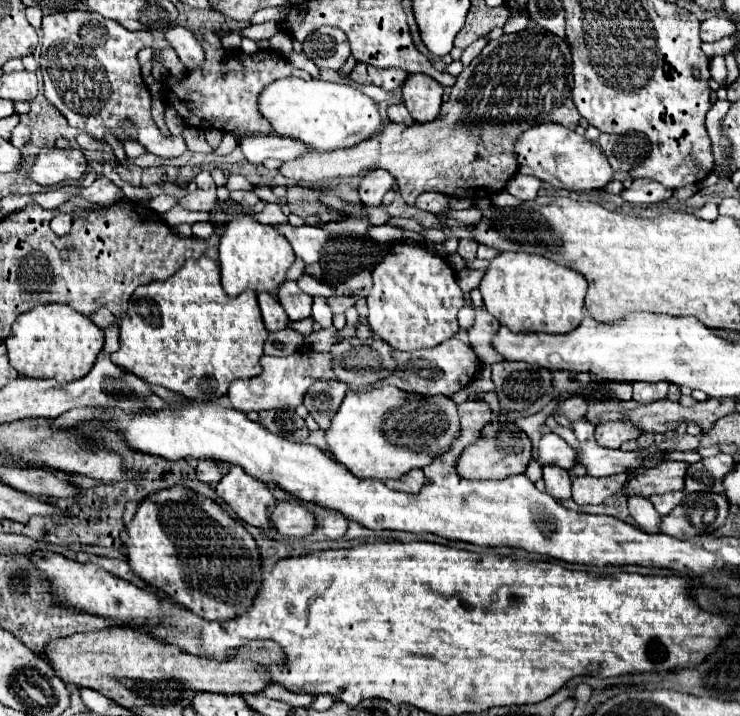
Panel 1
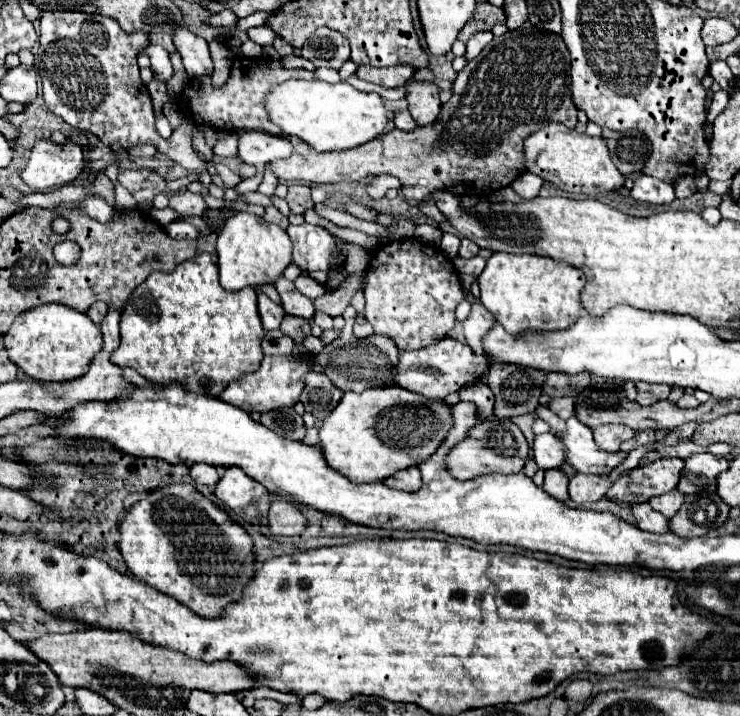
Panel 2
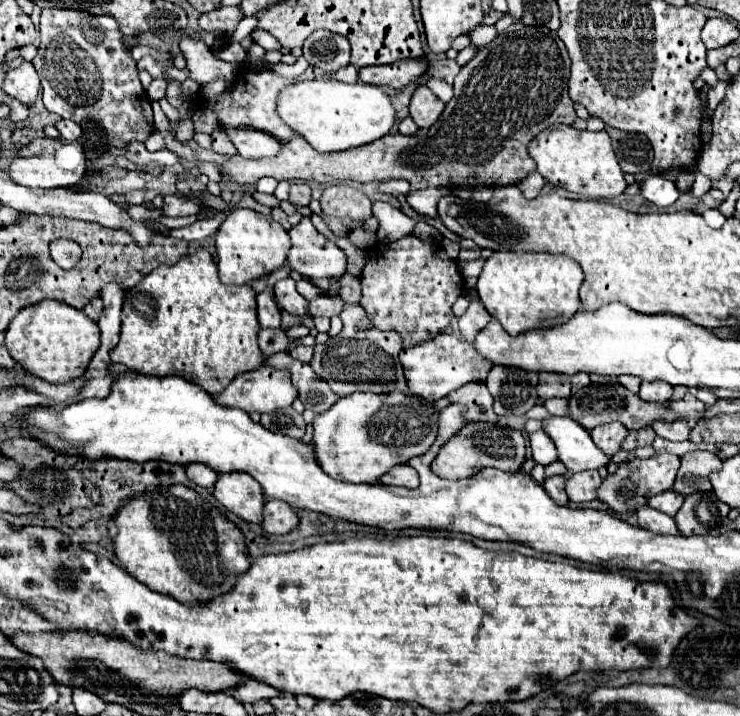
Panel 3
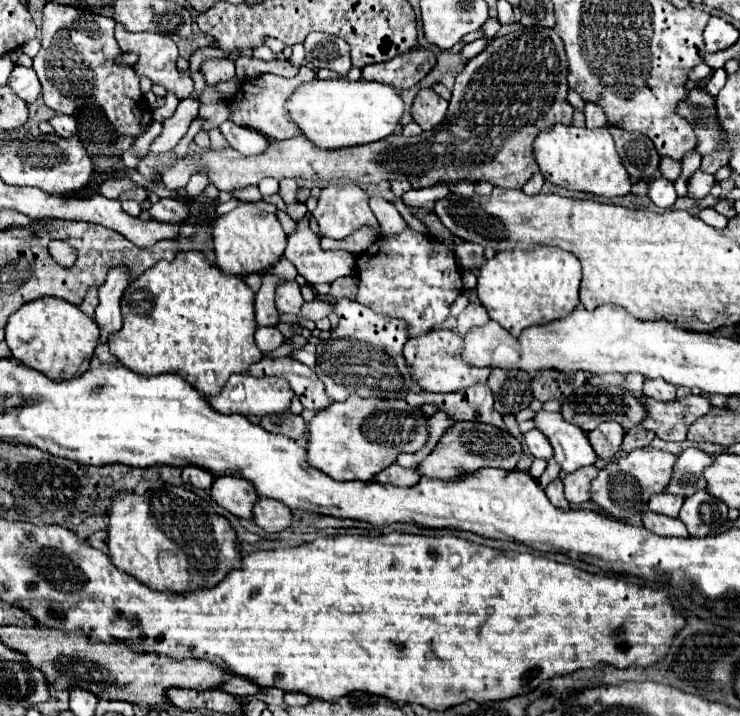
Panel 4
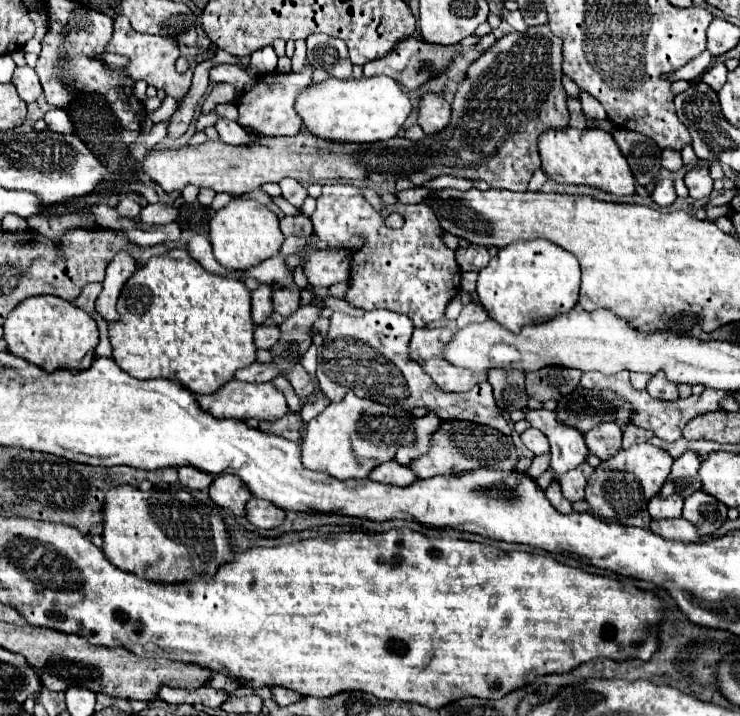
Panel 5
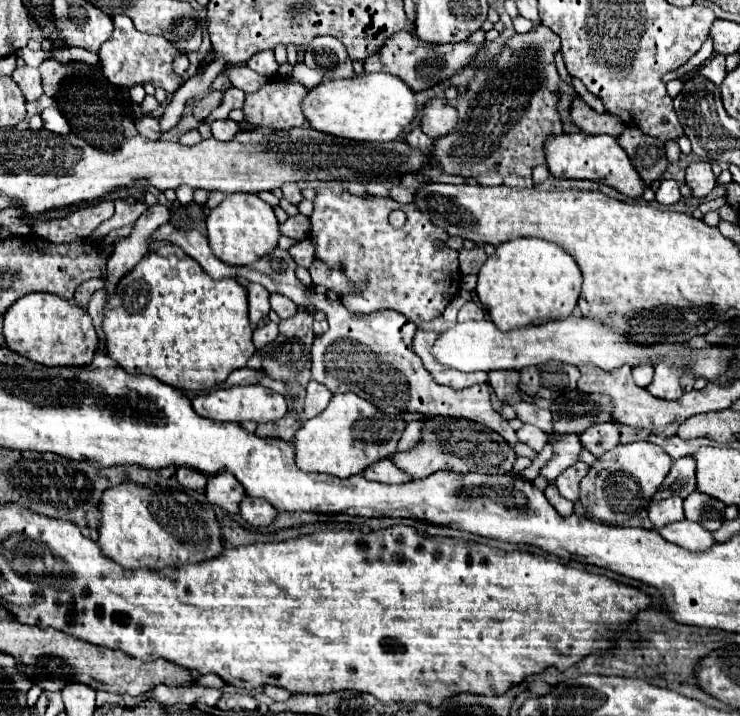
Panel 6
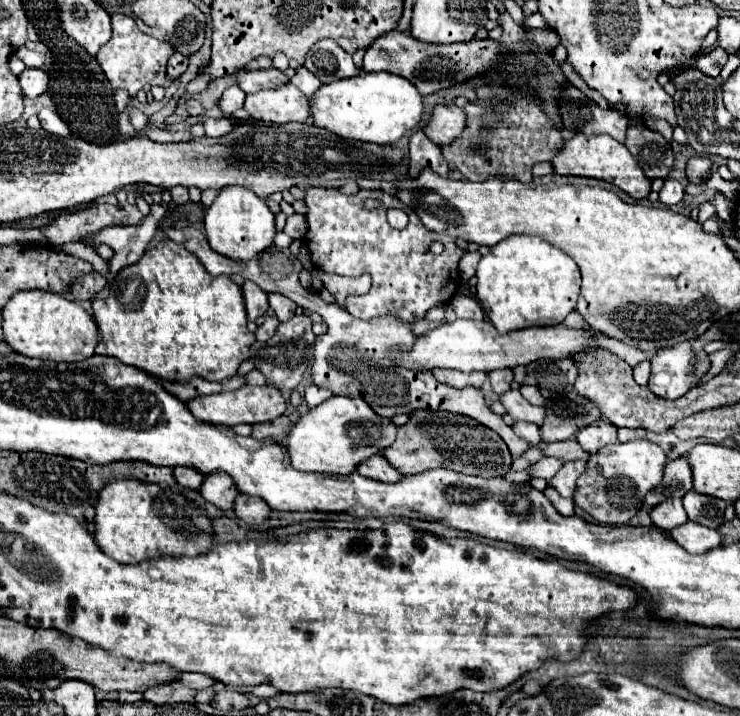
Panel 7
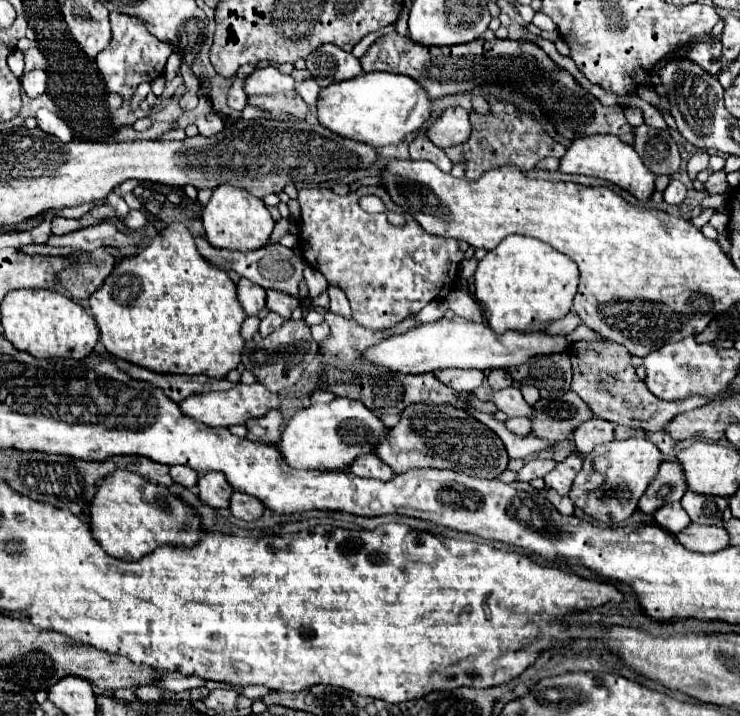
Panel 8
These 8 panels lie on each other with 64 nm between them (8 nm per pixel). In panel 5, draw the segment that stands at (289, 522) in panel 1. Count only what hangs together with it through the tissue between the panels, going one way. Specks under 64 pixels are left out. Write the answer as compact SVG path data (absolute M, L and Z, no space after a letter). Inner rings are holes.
M252 498L248 502L248 514L246 518L258 526L258 528L266 528L266 530L272 530L272 528L278 528L284 518L286 518L286 512L282 508L278 508L276 504L268 502L268 500L260 500L260 498Z

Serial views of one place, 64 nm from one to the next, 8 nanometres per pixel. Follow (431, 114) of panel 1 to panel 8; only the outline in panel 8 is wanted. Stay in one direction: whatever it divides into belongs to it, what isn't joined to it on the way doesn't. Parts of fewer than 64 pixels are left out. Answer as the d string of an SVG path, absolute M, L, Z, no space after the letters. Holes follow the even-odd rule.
M446 108L436 122L428 128L428 138L438 148L450 148L466 142L470 136L468 110L464 108Z

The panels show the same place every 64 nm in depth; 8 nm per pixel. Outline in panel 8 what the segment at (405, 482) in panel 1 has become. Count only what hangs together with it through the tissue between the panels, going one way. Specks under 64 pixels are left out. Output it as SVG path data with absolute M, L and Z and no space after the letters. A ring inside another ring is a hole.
M366 454L354 460L354 464L348 468L348 472L362 476L362 478L378 478L378 480L392 480L394 472L388 468L388 464L380 462L376 454Z

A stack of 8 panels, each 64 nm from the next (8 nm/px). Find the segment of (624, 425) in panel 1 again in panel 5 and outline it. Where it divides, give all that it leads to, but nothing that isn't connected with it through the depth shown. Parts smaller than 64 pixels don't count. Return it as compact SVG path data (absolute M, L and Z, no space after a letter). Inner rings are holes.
M606 422L600 424L596 428L592 428L590 432L584 434L586 438L586 446L590 448L590 452L594 456L598 456L600 460L606 460L608 456L614 456L622 446L622 428L616 422Z

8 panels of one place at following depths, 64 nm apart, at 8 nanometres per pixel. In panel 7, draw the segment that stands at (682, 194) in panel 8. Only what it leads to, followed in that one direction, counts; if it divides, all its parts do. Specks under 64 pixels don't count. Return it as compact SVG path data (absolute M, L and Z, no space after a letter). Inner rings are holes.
M666 180L662 190L658 192L660 194L660 202L666 204L666 206L672 206L672 204L678 204L684 196L684 186L678 182L678 180Z

